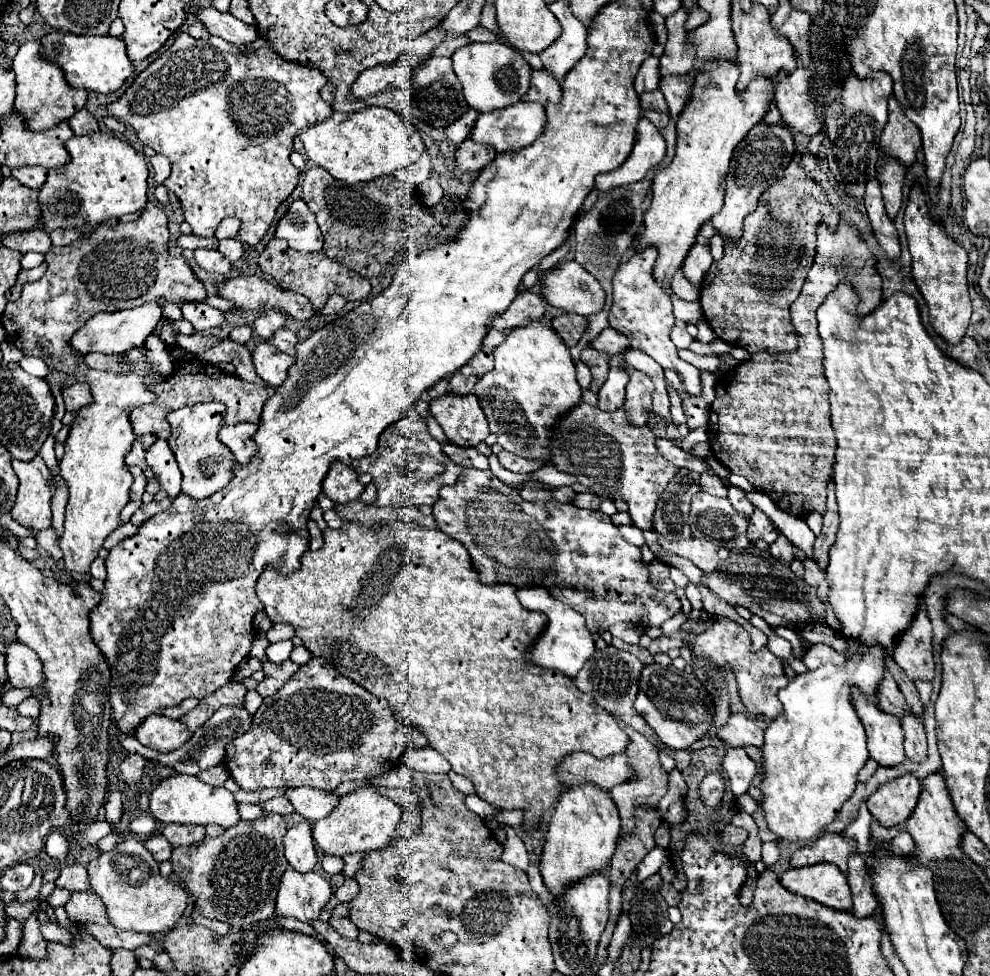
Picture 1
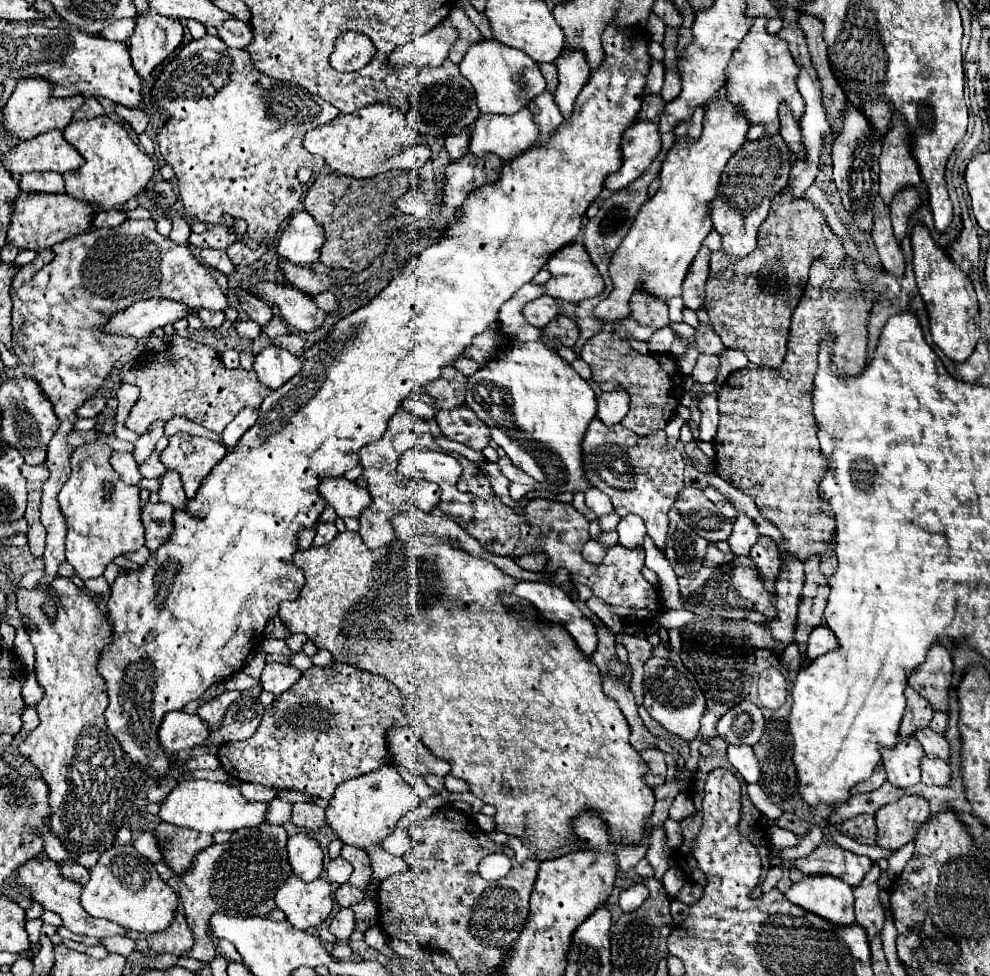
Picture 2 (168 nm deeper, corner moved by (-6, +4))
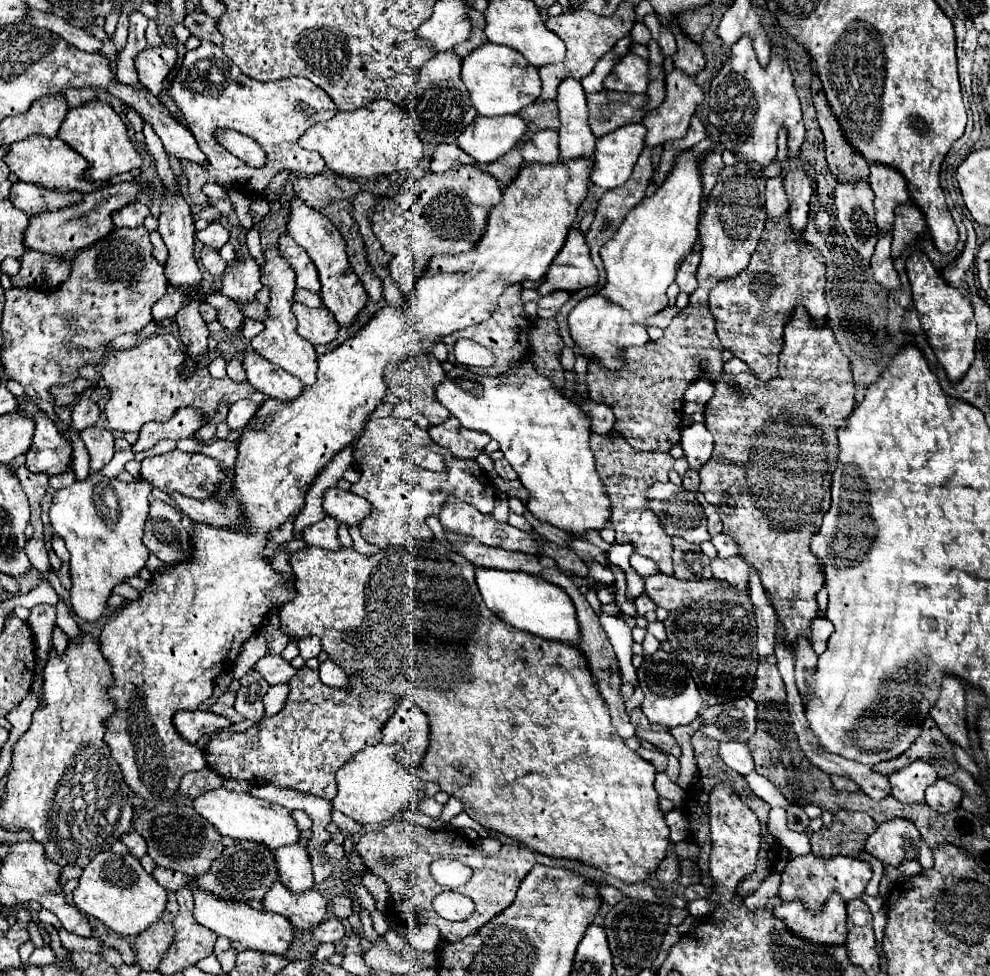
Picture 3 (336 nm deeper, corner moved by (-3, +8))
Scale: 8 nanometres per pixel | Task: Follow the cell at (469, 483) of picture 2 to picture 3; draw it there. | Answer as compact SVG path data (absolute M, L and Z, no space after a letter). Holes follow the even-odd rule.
M371 418L357 444L353 444L353 462L359 468L361 478L351 486L351 492L355 490L359 496L371 502L371 512L361 520L359 530L361 536L377 548L403 546L419 538L433 538L425 518L439 514L439 508L447 496L465 500L485 514L493 512L495 490L491 482L483 480L483 470L479 464L475 460L455 458L449 450L437 446L431 436L409 418ZM415 446L431 446L433 450L441 452L445 456L447 472L429 472L407 462L403 458L405 450Z

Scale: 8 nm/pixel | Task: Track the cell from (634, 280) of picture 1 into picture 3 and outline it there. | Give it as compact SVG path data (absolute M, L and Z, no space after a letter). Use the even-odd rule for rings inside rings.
M693 422L681 432L681 444L691 468L701 468L713 450L713 436L703 422Z

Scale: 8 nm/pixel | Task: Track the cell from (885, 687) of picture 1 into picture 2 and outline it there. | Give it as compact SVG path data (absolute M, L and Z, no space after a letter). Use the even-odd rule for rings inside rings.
M926 728L926 730L916 732L916 740L922 744L926 756L934 756L934 758L940 758L946 764L950 764L950 746L948 746L948 740L944 736Z

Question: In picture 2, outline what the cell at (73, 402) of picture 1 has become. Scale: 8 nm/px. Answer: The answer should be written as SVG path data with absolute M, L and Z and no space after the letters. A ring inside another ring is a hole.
M92 396L86 404L82 404L78 410L76 410L76 416L78 418L96 418L106 406L106 400L102 396Z

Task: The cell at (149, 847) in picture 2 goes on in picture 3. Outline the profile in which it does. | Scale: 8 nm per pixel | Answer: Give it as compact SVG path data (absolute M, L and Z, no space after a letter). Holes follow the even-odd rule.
M129 832L129 834L123 834L123 844L129 848L129 852L137 858L143 858L147 854L147 842L145 838L139 834L139 832Z

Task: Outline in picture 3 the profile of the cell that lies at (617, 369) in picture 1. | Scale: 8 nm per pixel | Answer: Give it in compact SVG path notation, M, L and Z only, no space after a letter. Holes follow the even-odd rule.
M585 400L581 408L591 416L591 430L599 434L607 434L615 424L615 414L609 404L601 404L595 400Z

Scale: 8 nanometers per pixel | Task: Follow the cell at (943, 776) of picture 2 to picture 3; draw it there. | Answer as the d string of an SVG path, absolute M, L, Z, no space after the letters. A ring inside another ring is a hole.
M939 778L935 780L927 790L925 790L925 802L935 808L937 812L951 812L953 808L959 806L963 796L963 790L957 788L955 784Z

